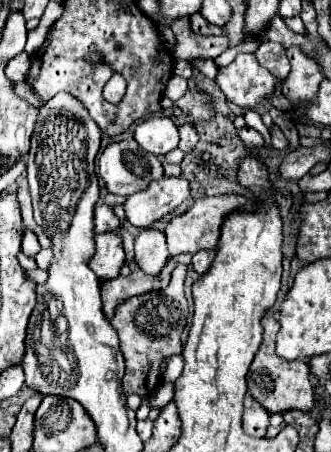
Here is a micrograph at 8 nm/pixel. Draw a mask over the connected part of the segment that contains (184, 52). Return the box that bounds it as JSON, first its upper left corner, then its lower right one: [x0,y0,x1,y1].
[173,19,229,59]

